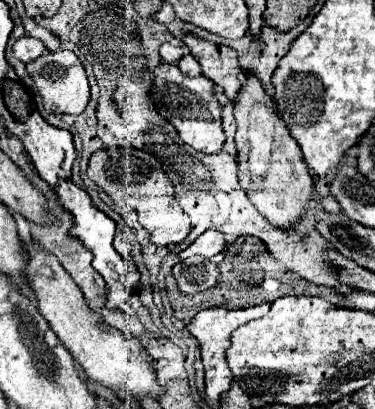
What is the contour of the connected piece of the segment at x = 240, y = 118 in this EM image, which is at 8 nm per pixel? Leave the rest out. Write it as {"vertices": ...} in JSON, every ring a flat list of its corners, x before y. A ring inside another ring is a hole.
{"vertices":[[246,75,236,105,234,117,238,123,236,147,238,147,238,177,246,191,246,197,272,225,290,231,302,213,314,201,314,181,304,169,302,153,296,141,290,137,286,123,276,113,274,101,266,95,256,77]]}

